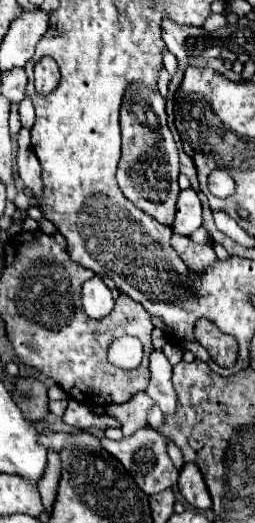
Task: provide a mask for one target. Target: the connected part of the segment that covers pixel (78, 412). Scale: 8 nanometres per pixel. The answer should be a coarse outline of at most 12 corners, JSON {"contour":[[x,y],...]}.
{"contour":[[68,399],[62,419],[74,429],[120,427],[110,415]]}

